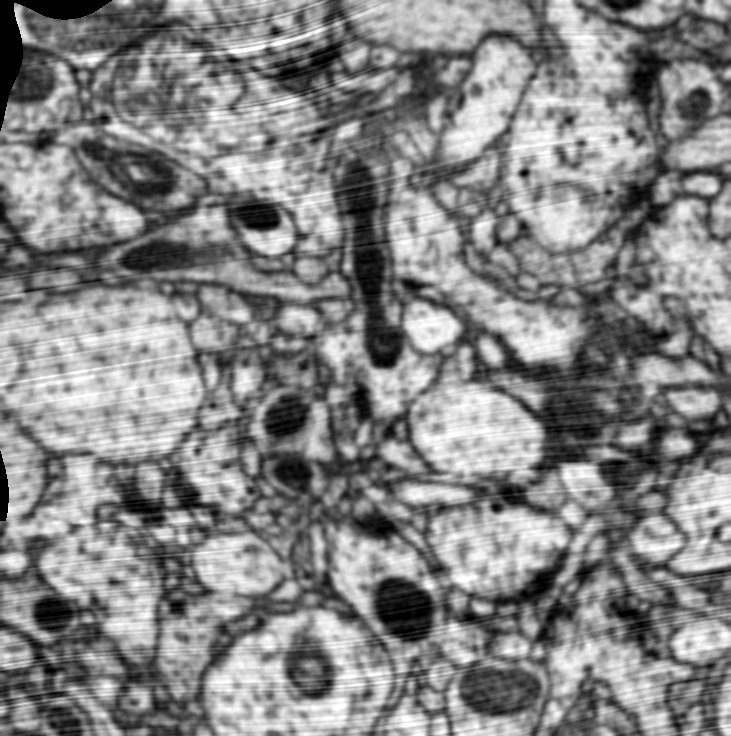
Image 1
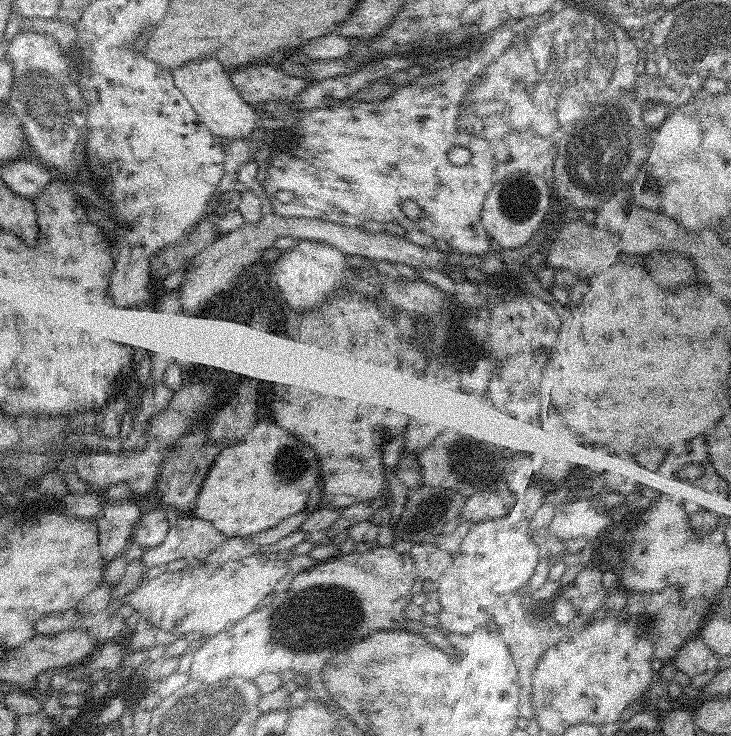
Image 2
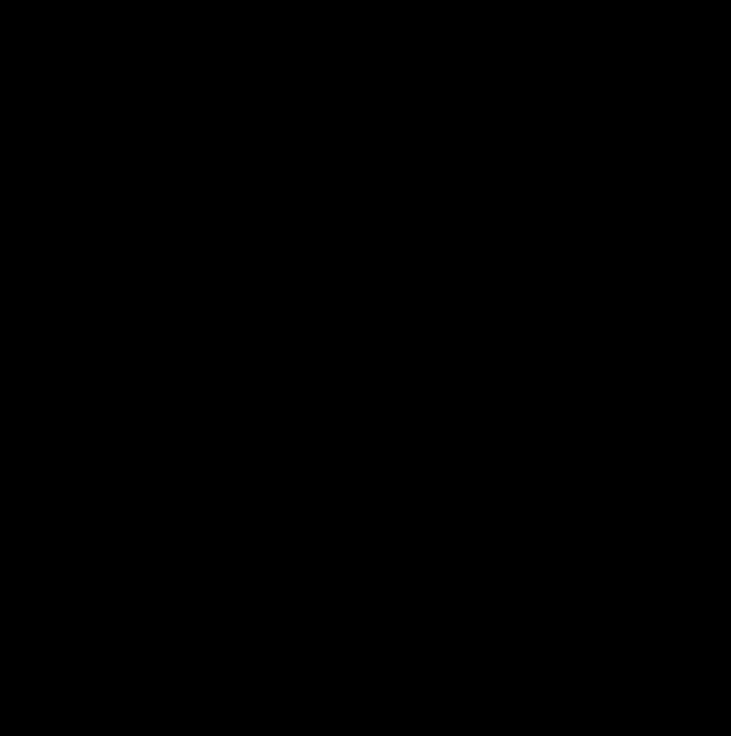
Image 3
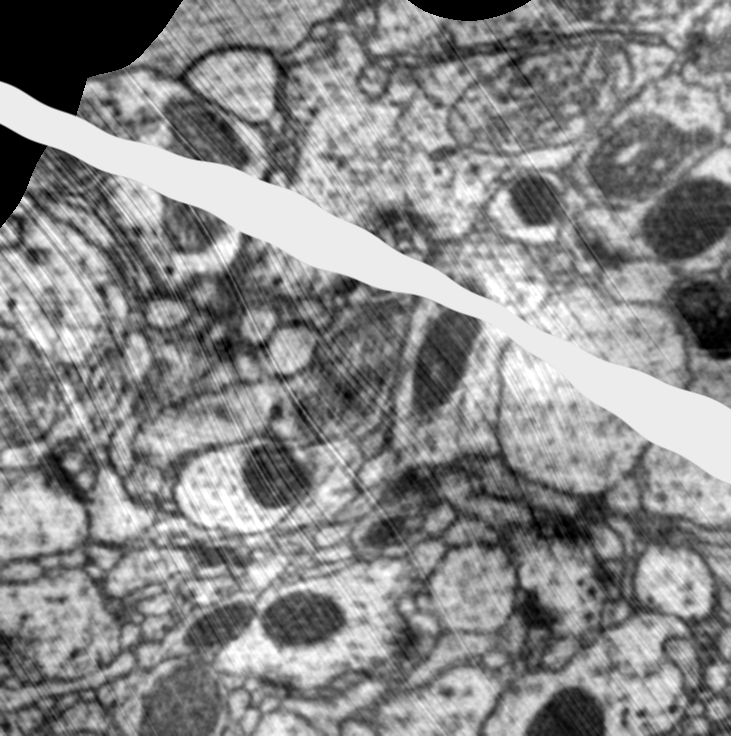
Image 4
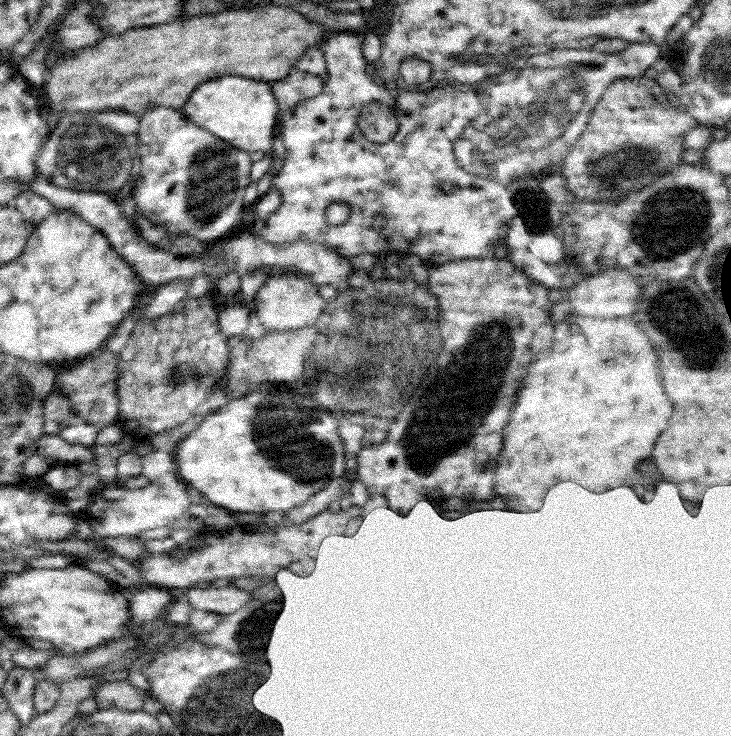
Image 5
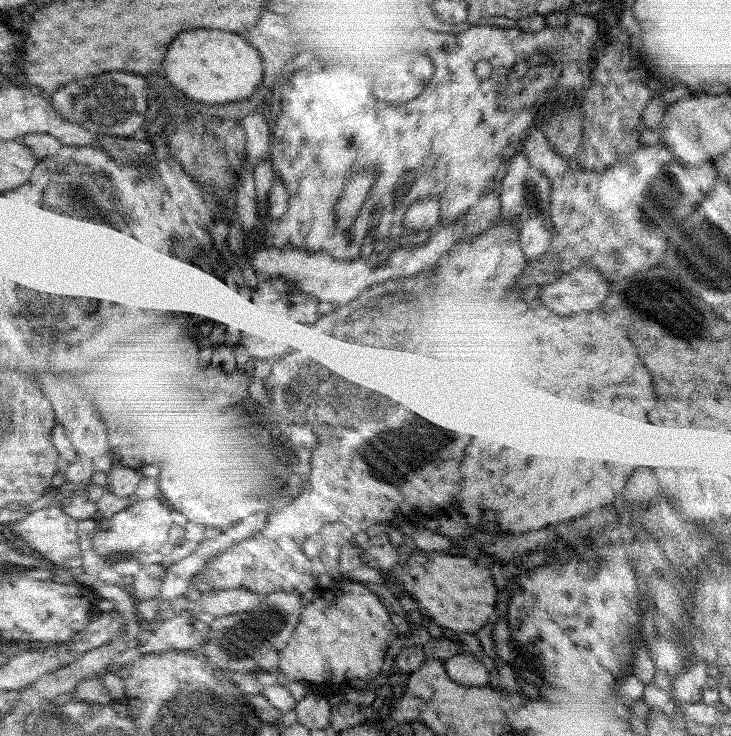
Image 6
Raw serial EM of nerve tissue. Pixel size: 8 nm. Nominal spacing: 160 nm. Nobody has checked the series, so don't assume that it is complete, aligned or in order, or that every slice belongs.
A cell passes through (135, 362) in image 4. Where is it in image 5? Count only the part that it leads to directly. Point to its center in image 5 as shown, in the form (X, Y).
(91, 383)

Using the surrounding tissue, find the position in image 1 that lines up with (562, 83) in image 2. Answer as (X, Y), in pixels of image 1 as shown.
(184, 121)

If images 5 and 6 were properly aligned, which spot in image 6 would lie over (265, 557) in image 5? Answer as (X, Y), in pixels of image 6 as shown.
(233, 564)

